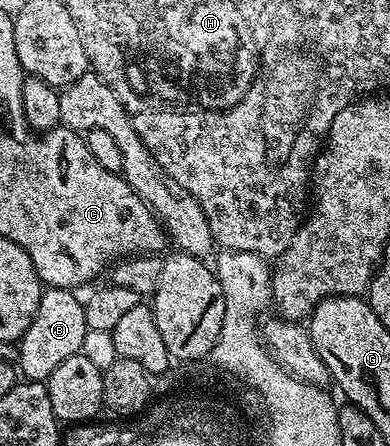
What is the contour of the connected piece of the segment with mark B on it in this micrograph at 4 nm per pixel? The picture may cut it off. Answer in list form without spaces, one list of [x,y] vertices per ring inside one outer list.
[[[59,286],[43,289],[40,296],[40,308],[36,308],[36,316],[32,316],[32,324],[28,324],[28,332],[18,339],[17,369],[23,379],[43,382],[52,376],[53,370],[64,364],[68,356],[82,353],[86,321],[84,320],[84,302],[77,298],[74,290],[65,290]]]

